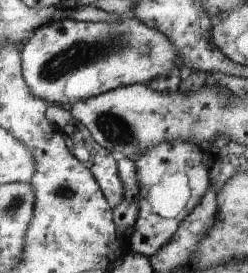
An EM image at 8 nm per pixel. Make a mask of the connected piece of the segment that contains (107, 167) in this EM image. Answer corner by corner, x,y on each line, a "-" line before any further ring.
74,117
68,121
62,132
75,156
91,168
112,207
120,205
124,199
124,183
118,171
119,156
110,149
104,149
94,139
93,133

